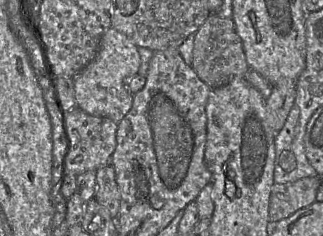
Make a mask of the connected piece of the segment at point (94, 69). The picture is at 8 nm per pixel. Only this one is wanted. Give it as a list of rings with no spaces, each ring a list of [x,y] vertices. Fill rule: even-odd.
[[[110,27],[101,37],[95,58],[73,77],[77,107],[87,114],[119,123],[133,105],[133,94],[128,89],[128,82],[138,74],[140,62],[137,46]]]

